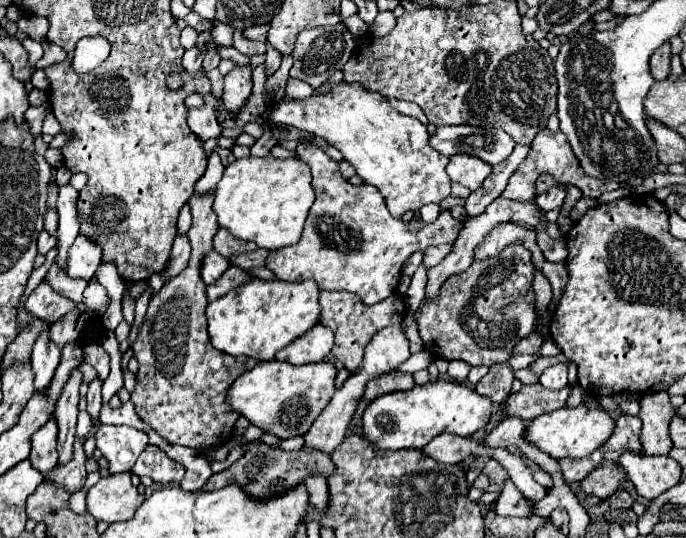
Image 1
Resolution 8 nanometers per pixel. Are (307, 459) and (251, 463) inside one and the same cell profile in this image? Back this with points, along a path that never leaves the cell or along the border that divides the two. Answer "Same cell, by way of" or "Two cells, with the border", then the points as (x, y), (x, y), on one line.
Same cell, by way of (279, 466)

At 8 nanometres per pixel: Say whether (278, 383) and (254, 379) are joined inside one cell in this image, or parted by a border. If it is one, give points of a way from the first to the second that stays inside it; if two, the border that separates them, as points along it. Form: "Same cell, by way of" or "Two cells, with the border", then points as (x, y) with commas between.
Same cell, by way of (266, 379)

